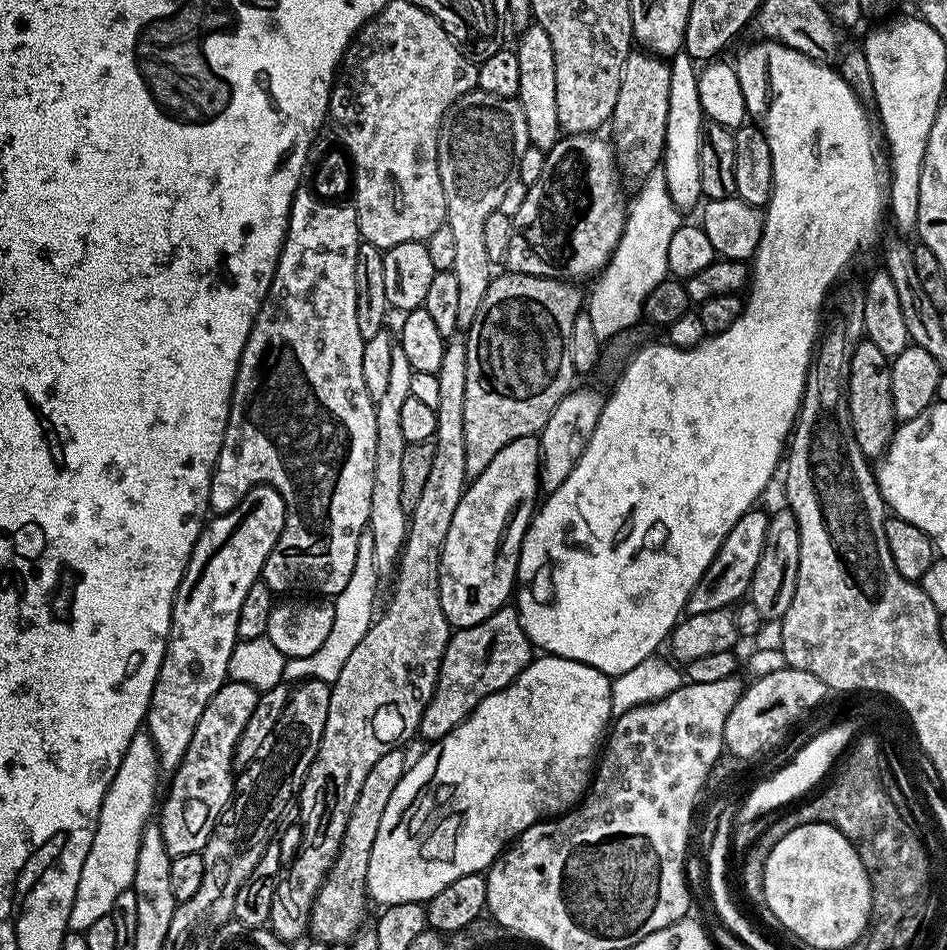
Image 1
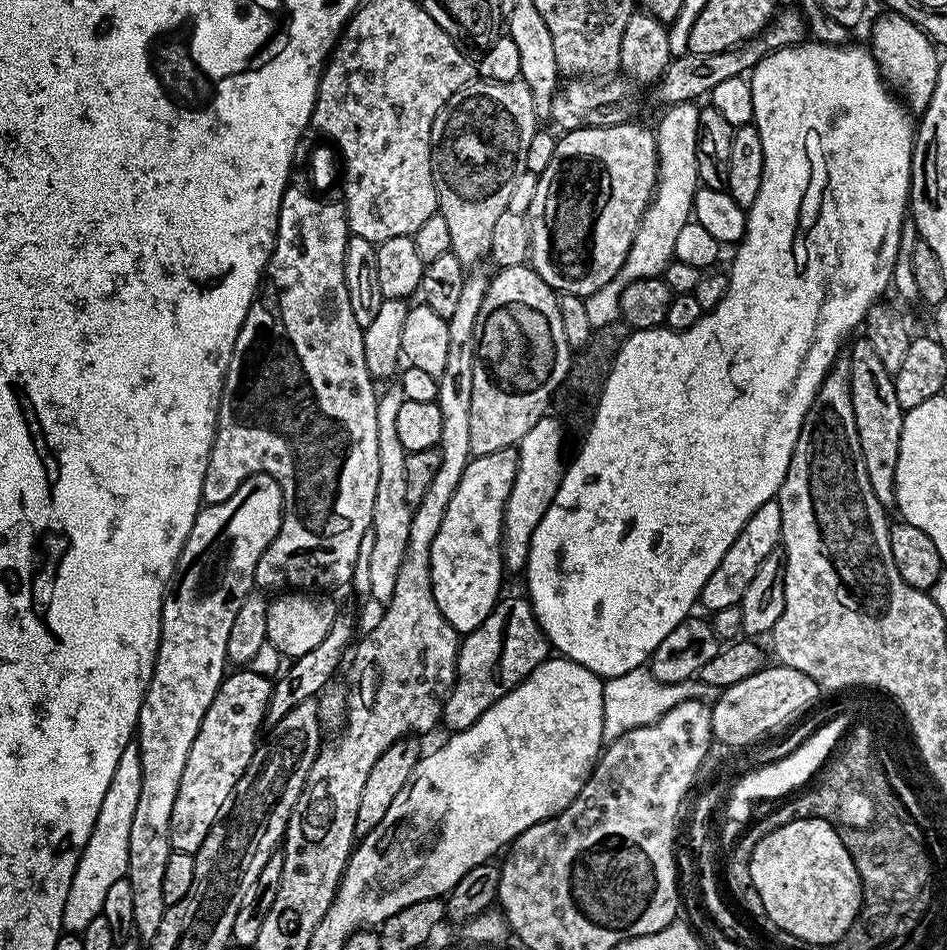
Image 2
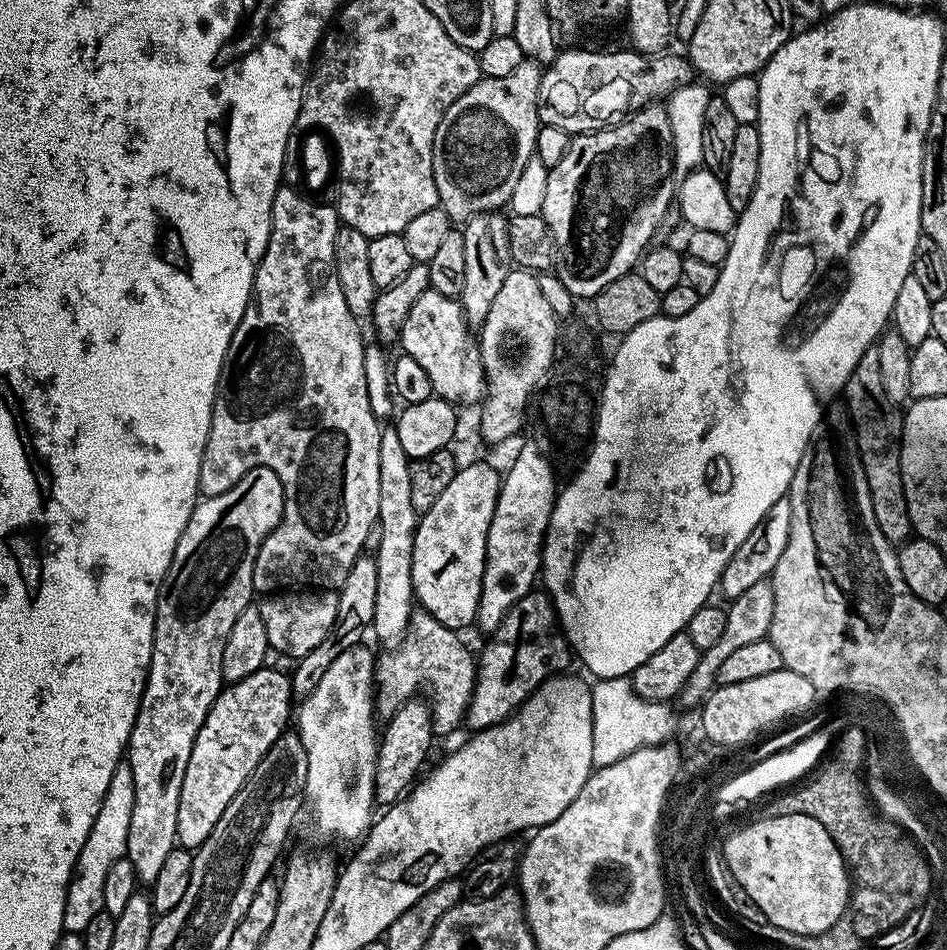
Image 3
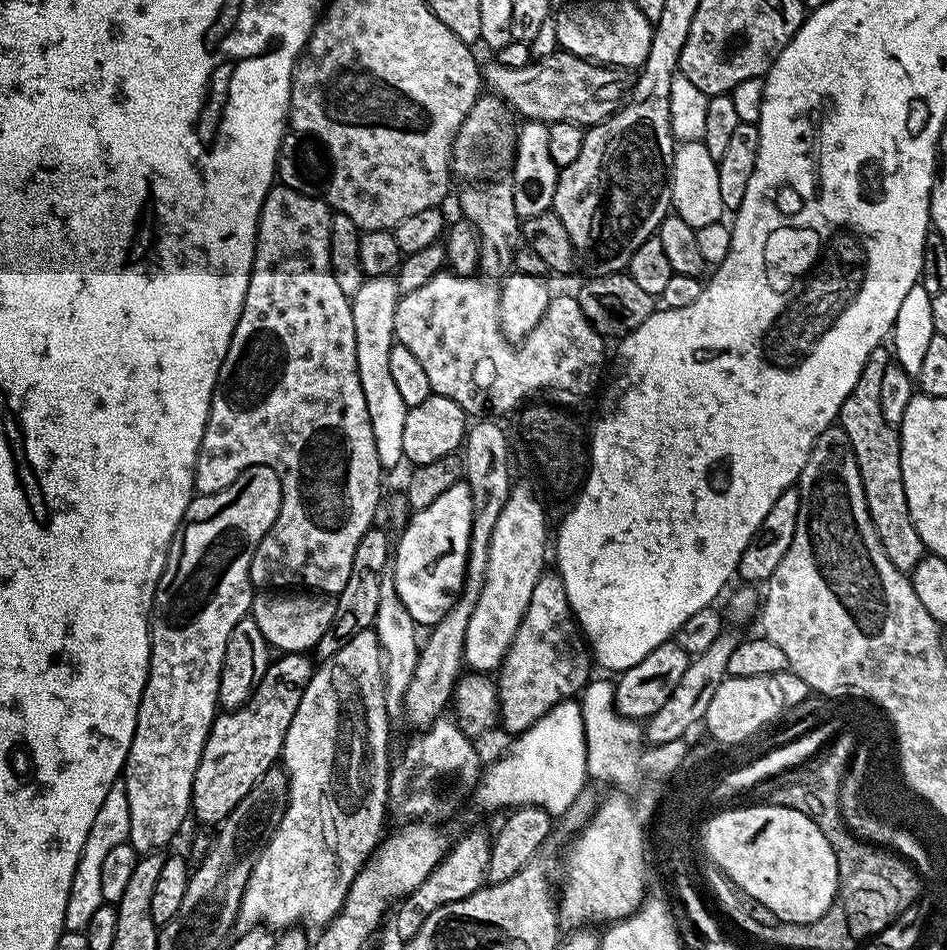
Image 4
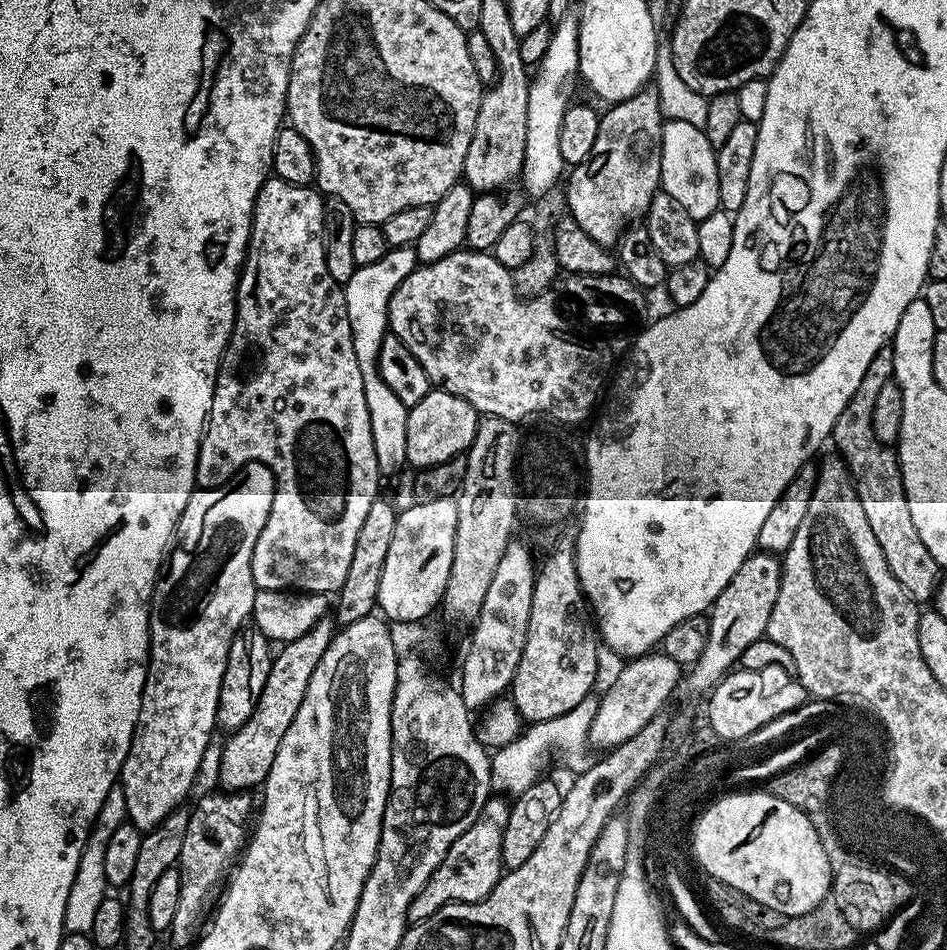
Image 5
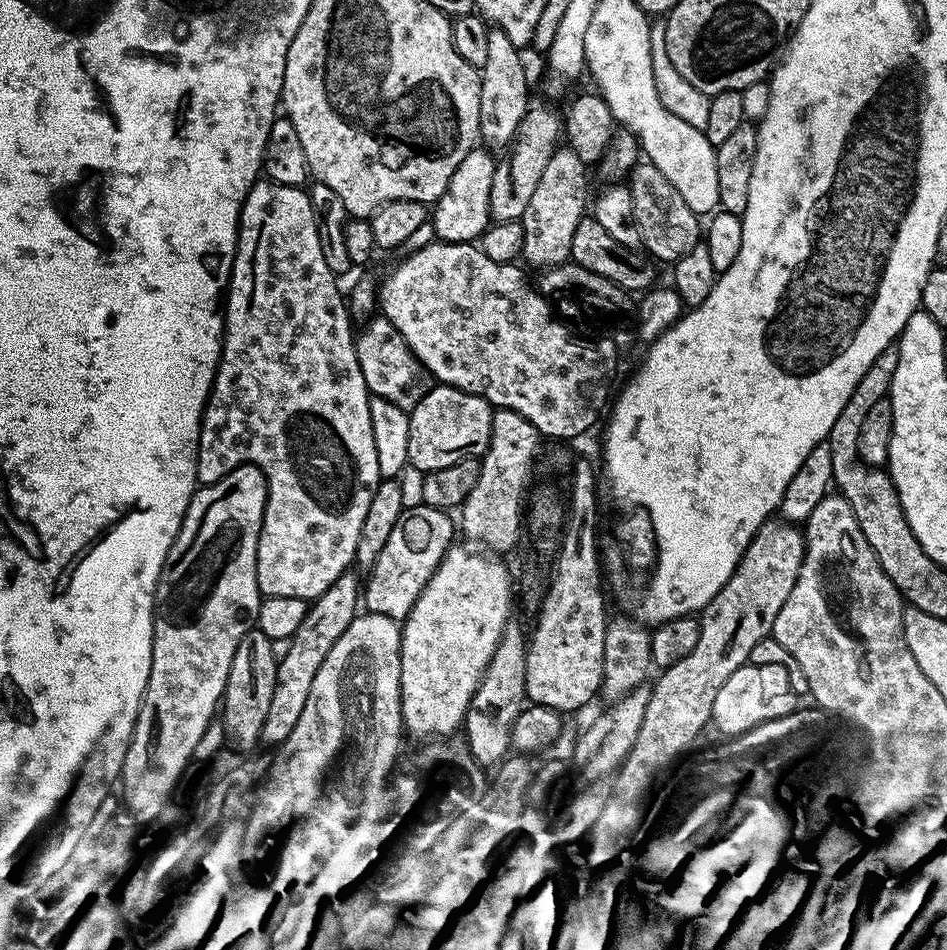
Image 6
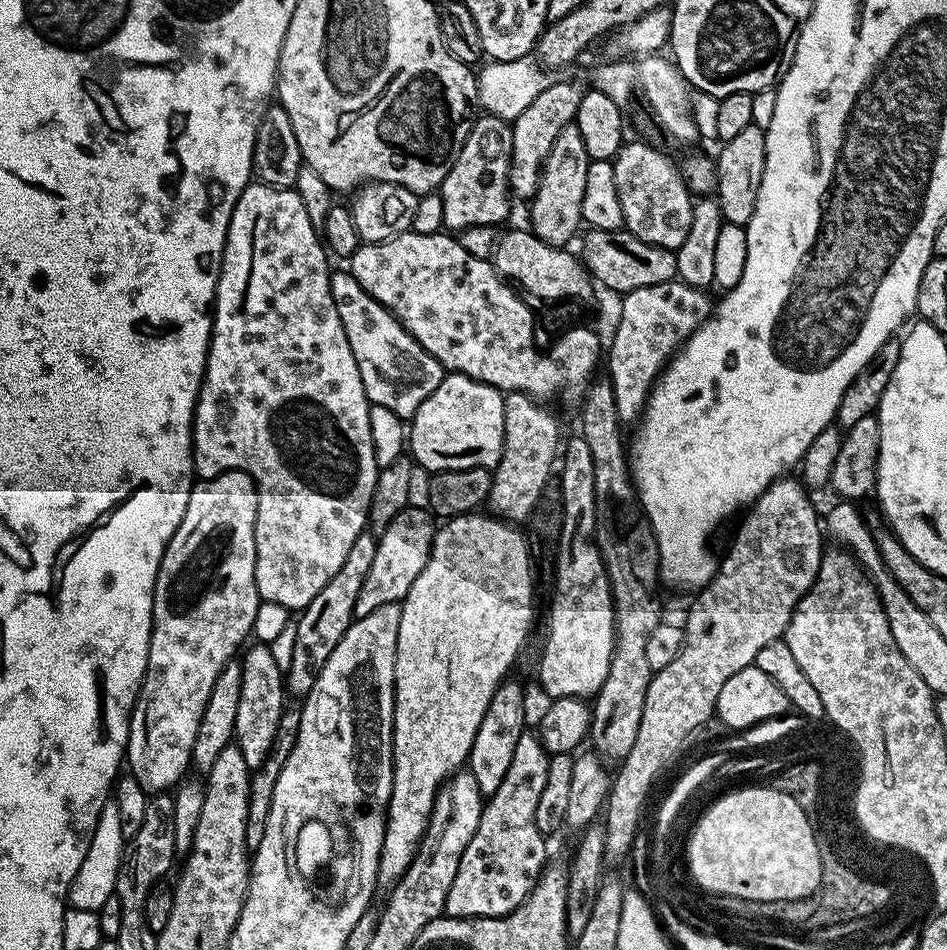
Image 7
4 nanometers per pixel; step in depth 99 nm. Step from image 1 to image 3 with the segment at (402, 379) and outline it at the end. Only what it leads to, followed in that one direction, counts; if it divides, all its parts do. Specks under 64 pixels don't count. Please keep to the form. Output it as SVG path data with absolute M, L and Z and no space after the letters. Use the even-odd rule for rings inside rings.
M388 426L383 429L380 433L380 449L378 450L378 514L376 515L376 522L378 525L378 536L380 532L380 541L376 544L374 549L374 555L376 558L376 565L378 566L378 598L374 602L374 618L372 619L370 628L378 639L384 643L384 646L394 646L401 638L406 634L406 626L410 622L414 611L414 593L412 591L412 555L414 554L414 534L416 533L416 525L418 523L418 514L414 510L410 499L410 461L406 450L402 450L402 442L398 442L398 434L396 433L395 427Z

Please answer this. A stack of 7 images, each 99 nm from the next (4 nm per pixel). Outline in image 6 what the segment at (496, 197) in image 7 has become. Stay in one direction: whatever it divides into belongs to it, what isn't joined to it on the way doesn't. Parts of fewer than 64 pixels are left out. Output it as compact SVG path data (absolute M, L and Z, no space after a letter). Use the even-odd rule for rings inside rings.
M475 147L462 160L447 184L442 198L438 198L430 212L430 223L436 231L436 240L446 244L470 244L479 241L490 227L490 185L496 160L487 149Z

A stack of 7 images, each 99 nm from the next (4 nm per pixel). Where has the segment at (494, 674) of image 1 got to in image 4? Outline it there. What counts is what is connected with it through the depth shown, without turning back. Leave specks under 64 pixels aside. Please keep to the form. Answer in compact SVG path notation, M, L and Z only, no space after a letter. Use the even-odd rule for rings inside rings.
M545 571L540 577L538 586L534 586L534 594L530 594L530 606L518 626L518 634L514 634L514 642L506 650L506 658L500 664L495 677L496 694L500 703L499 727L511 734L519 734L530 725L546 715L555 704L563 700L571 700L580 694L593 675L594 660L585 641L576 615L570 610L570 602L566 598L566 586L559 572Z

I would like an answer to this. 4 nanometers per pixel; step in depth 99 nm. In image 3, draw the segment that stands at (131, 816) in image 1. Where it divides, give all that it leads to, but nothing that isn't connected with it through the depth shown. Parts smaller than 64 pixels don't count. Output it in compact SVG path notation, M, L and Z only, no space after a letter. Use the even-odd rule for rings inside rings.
M121 762L114 770L114 778L110 778L110 786L106 786L106 798L102 798L102 806L98 806L98 818L94 818L90 826L90 834L84 843L85 853L88 854L76 859L76 870L72 873L66 894L64 932L82 934L86 925L94 919L94 914L105 911L106 874L114 862L124 858L128 851L130 814L134 814L134 774L127 762ZM91 852L104 852L104 856L91 856Z

